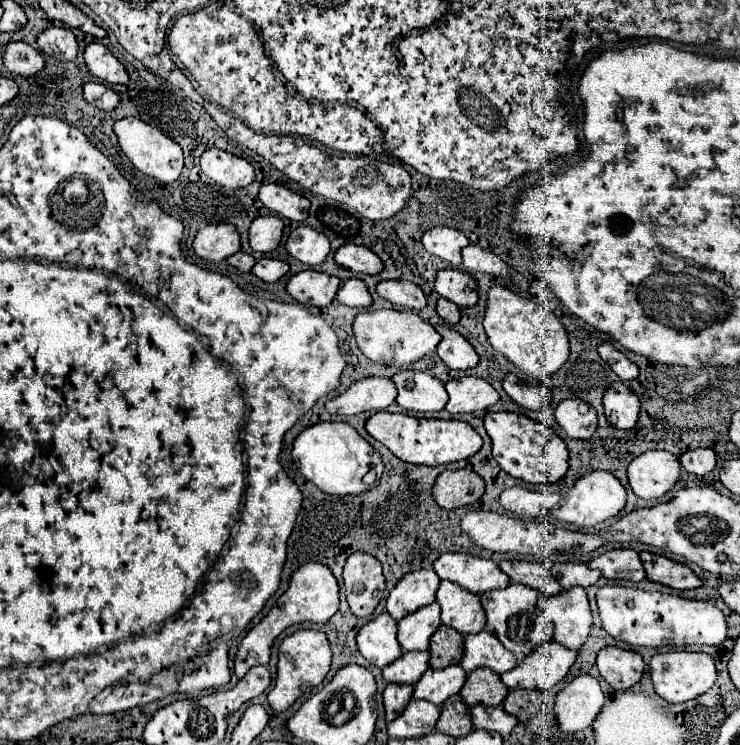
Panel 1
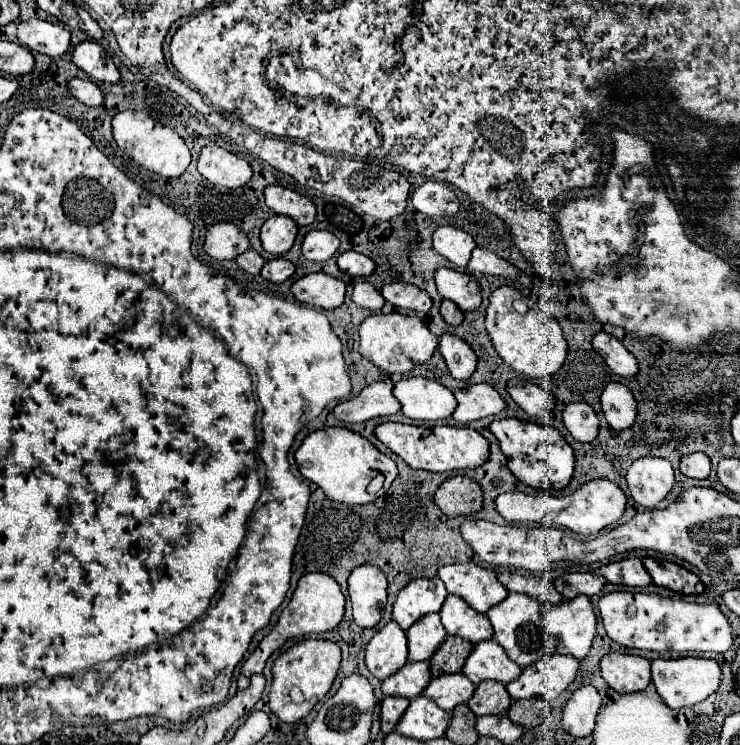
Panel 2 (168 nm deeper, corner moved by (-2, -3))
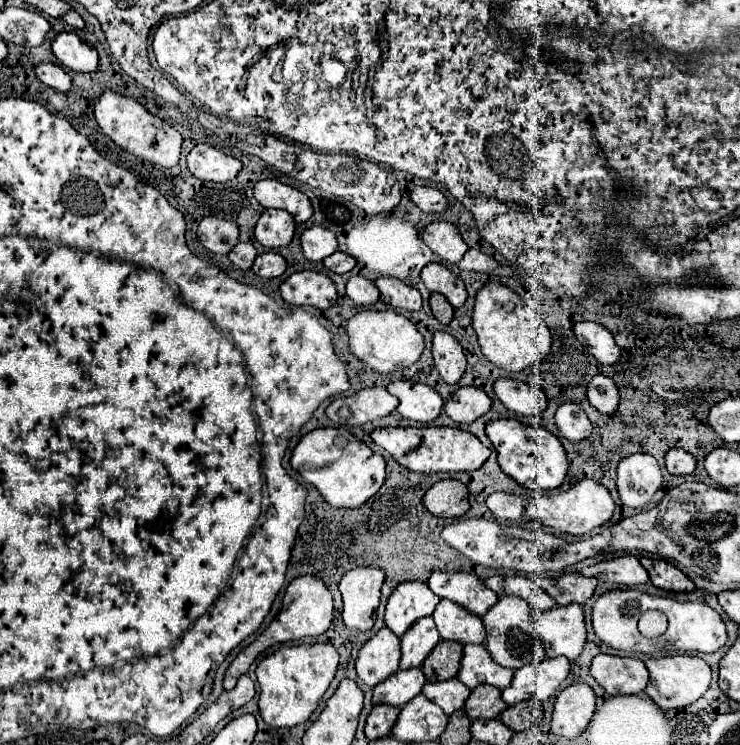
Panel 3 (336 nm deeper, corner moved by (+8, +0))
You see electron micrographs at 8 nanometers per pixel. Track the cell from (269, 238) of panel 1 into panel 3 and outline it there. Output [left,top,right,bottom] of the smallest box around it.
[254,210,294,248]

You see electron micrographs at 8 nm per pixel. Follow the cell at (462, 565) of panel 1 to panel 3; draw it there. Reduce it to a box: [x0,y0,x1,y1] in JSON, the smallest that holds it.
[428,572,498,616]

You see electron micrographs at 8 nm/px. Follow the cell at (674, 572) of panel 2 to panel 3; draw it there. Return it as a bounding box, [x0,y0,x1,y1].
[640,558,694,592]

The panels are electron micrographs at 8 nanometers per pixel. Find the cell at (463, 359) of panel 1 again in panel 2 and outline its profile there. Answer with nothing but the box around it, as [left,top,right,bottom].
[438,333,476,381]

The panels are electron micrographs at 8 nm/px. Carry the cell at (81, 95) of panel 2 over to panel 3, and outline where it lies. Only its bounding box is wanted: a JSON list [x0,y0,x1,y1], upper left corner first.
[36,64,72,94]

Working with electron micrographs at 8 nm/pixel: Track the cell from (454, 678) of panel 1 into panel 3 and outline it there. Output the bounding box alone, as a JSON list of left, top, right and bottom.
[422,678,470,716]

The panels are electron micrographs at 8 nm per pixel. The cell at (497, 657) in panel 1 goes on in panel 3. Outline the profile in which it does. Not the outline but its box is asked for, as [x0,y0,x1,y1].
[458,644,514,690]

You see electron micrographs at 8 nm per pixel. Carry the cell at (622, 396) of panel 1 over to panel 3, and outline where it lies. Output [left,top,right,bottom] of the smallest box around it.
[588,376,618,414]

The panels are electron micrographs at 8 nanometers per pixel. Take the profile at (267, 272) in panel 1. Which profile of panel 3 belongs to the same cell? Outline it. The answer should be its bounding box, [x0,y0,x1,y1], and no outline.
[252,252,286,278]

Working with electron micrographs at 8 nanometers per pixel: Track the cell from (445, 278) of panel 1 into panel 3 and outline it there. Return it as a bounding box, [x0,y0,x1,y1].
[422,264,468,308]

